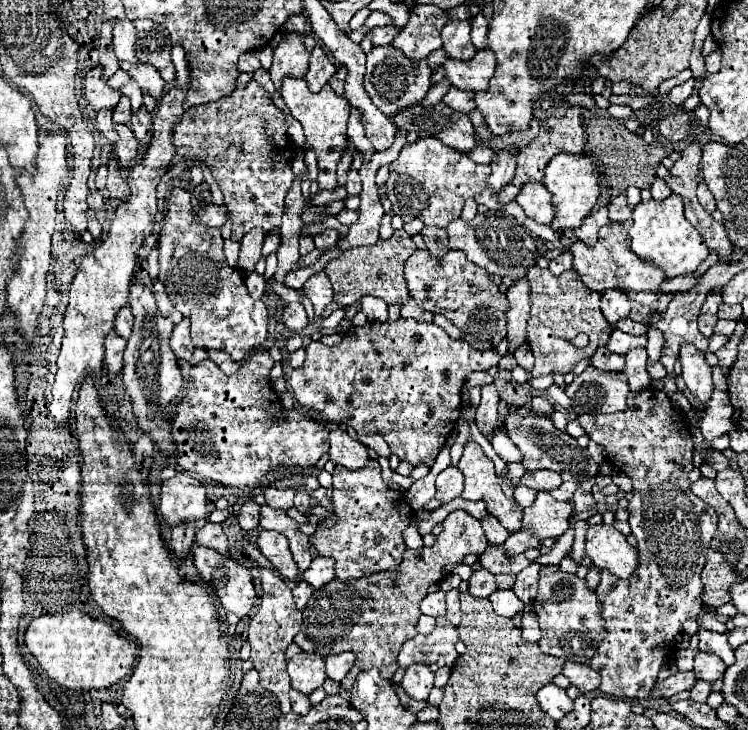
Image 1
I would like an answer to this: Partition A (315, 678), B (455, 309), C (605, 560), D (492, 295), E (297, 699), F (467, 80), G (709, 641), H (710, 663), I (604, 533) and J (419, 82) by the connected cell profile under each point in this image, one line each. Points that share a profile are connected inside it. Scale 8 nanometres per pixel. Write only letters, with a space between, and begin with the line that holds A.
A
B D
C I
E
F
G
H
J

